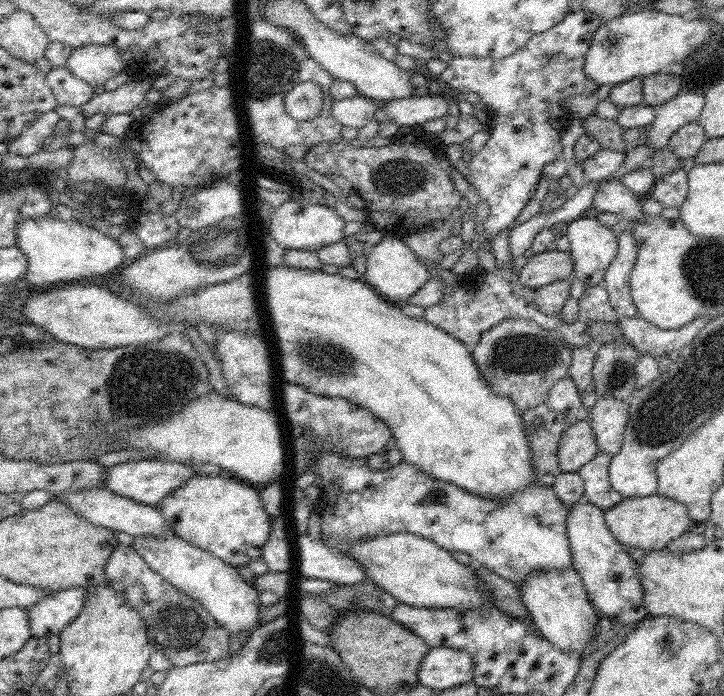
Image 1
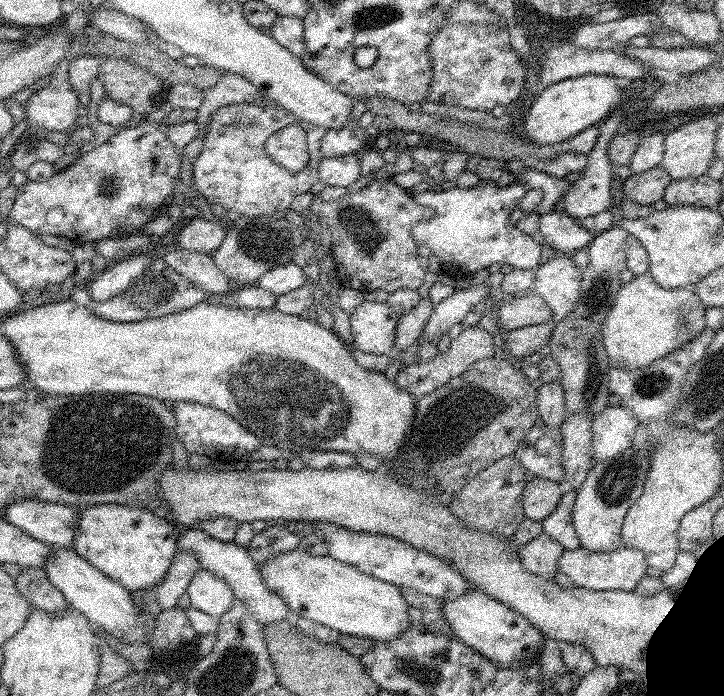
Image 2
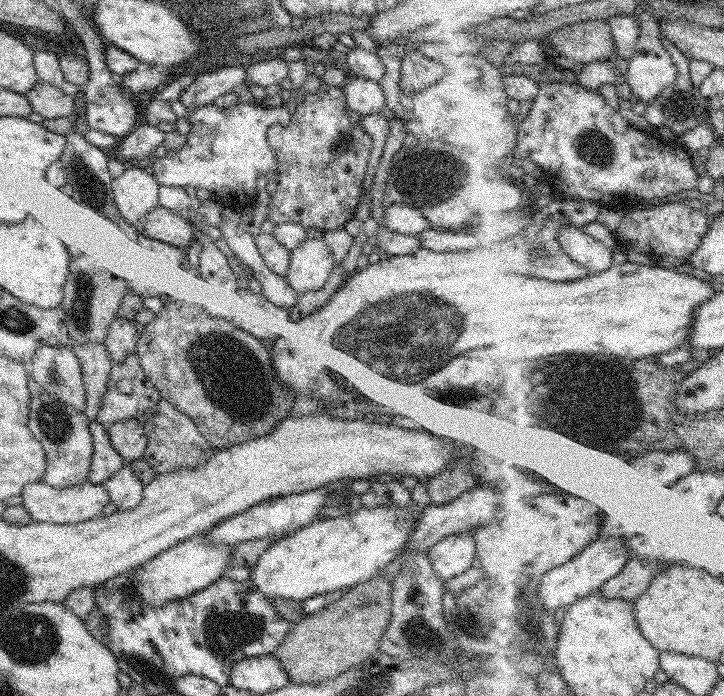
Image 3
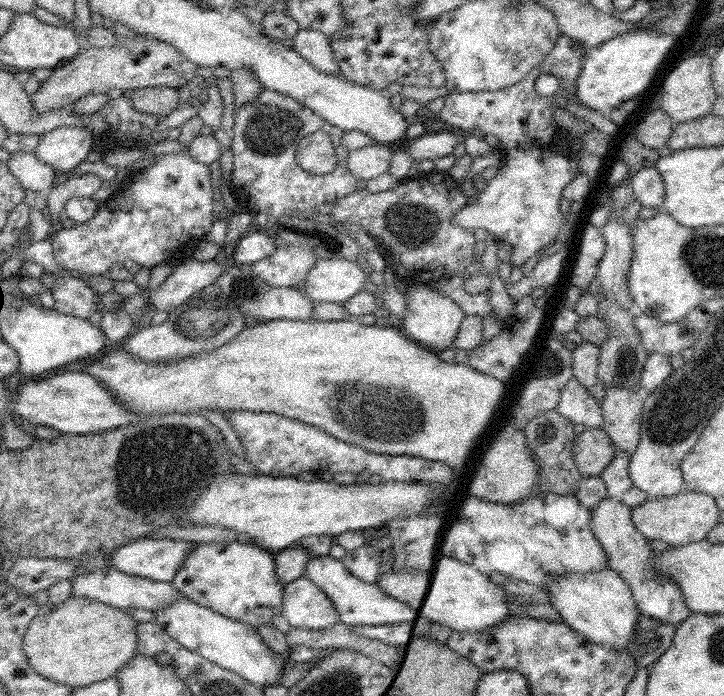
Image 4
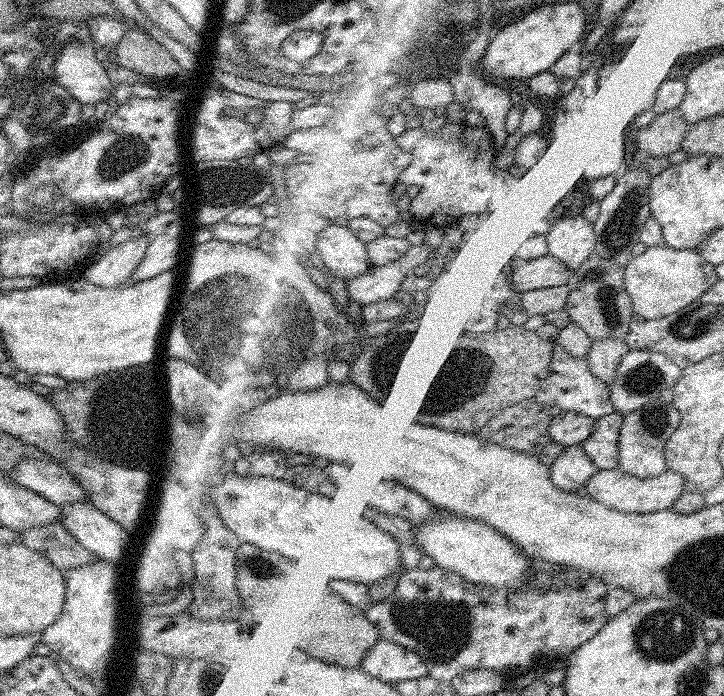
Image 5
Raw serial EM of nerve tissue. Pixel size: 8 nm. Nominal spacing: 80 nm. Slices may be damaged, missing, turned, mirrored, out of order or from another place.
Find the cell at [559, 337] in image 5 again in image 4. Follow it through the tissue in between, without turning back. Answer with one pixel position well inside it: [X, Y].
[584, 356]

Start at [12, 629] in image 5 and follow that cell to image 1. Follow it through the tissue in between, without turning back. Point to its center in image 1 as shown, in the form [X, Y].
[47, 548]

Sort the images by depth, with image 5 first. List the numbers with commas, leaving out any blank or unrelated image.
5, 3, 2, 4, 1

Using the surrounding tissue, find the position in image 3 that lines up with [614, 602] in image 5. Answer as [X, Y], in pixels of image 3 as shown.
[82, 606]

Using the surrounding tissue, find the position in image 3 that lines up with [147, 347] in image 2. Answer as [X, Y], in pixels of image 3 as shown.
[542, 308]

